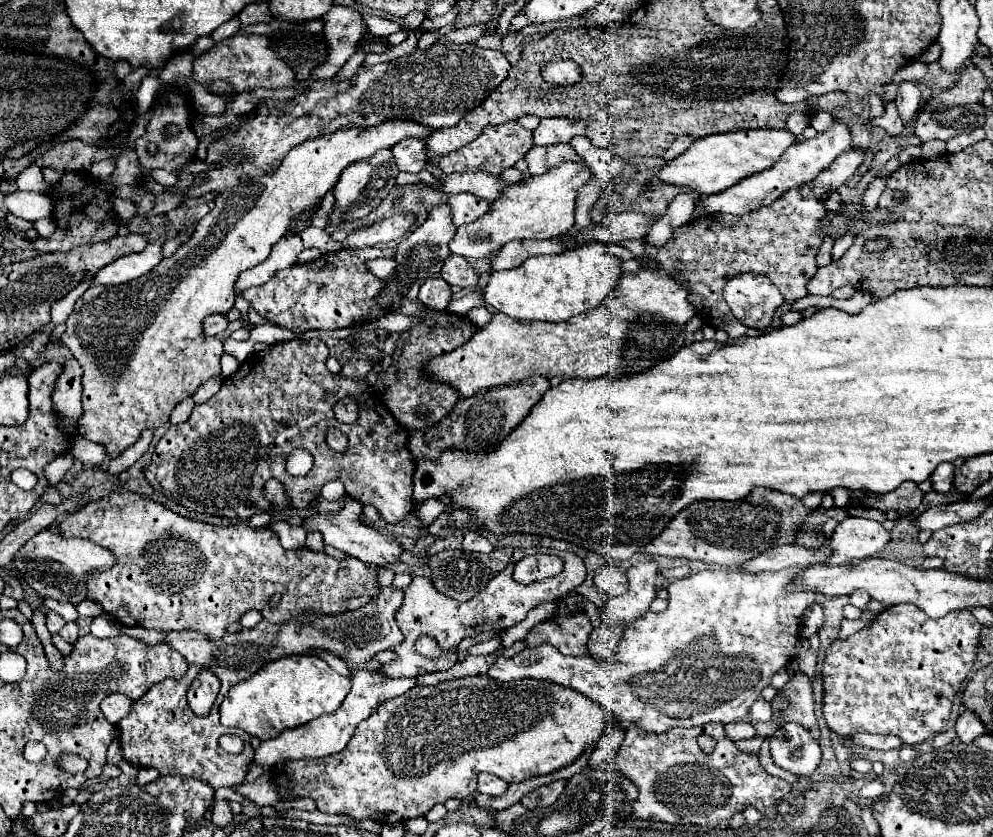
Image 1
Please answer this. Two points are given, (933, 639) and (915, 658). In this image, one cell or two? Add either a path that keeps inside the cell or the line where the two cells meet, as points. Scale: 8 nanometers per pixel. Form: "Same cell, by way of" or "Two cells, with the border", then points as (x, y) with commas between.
Same cell, by way of (917, 648)

